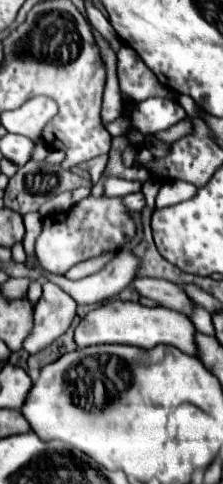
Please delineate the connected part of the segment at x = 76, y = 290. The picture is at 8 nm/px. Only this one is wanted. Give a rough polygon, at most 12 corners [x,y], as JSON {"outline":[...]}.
{"outline":[[120,249],[100,271],[54,281],[78,305],[102,303],[132,283],[140,259]]}

